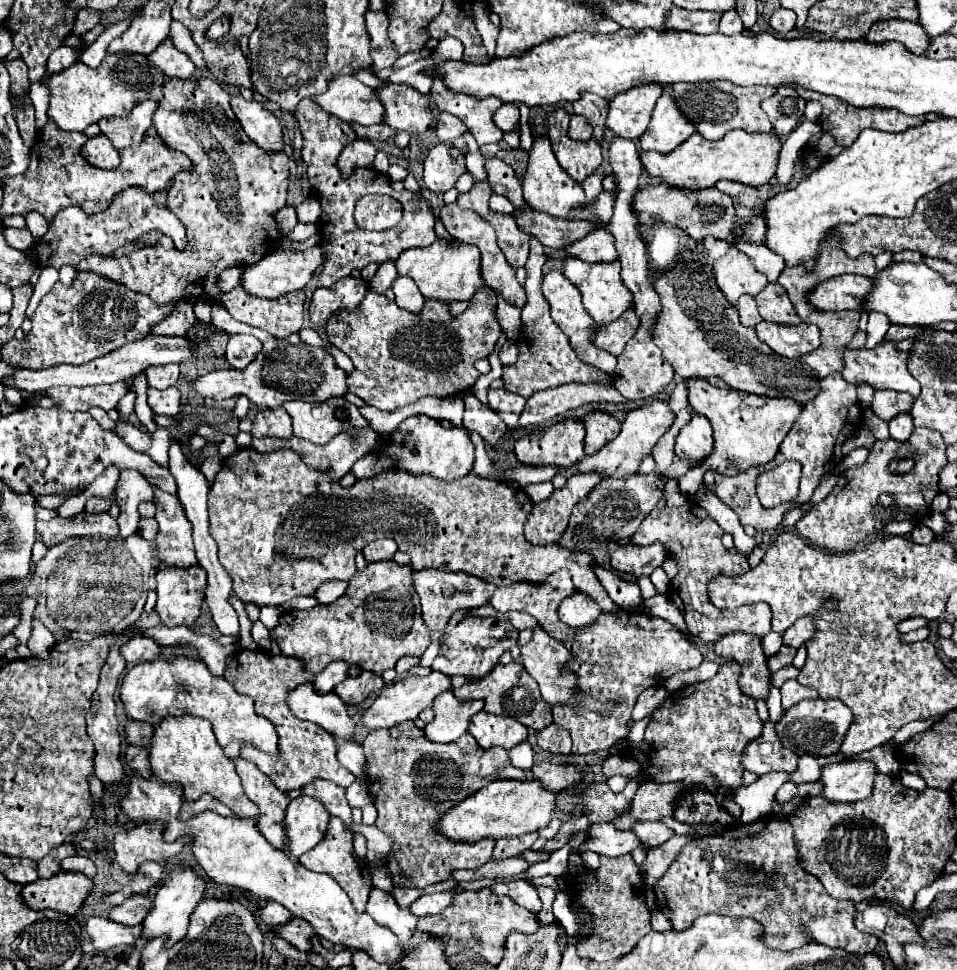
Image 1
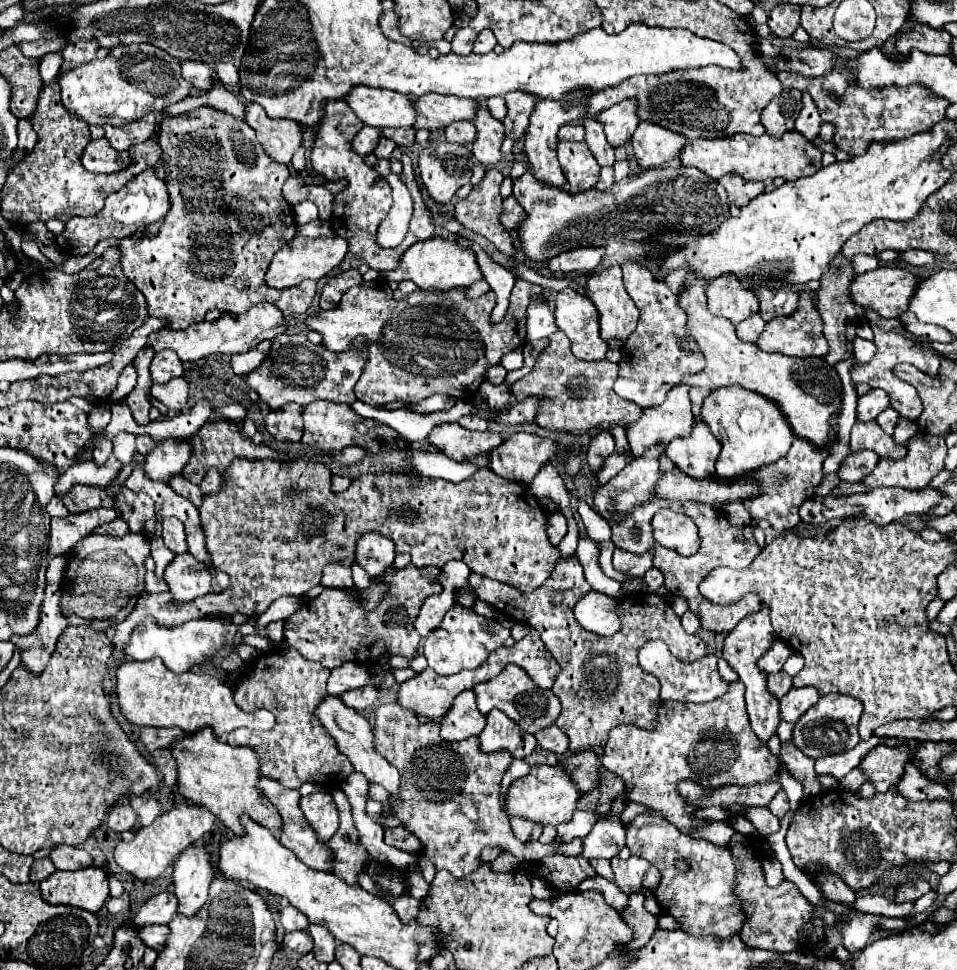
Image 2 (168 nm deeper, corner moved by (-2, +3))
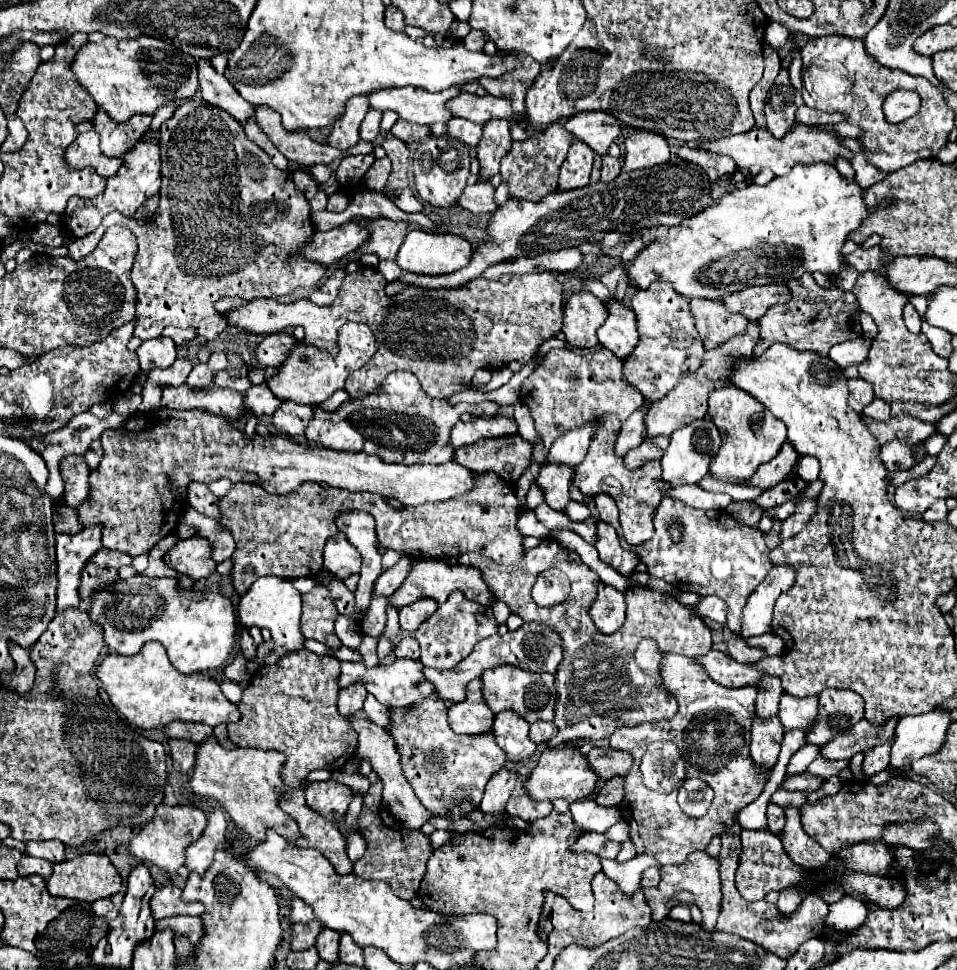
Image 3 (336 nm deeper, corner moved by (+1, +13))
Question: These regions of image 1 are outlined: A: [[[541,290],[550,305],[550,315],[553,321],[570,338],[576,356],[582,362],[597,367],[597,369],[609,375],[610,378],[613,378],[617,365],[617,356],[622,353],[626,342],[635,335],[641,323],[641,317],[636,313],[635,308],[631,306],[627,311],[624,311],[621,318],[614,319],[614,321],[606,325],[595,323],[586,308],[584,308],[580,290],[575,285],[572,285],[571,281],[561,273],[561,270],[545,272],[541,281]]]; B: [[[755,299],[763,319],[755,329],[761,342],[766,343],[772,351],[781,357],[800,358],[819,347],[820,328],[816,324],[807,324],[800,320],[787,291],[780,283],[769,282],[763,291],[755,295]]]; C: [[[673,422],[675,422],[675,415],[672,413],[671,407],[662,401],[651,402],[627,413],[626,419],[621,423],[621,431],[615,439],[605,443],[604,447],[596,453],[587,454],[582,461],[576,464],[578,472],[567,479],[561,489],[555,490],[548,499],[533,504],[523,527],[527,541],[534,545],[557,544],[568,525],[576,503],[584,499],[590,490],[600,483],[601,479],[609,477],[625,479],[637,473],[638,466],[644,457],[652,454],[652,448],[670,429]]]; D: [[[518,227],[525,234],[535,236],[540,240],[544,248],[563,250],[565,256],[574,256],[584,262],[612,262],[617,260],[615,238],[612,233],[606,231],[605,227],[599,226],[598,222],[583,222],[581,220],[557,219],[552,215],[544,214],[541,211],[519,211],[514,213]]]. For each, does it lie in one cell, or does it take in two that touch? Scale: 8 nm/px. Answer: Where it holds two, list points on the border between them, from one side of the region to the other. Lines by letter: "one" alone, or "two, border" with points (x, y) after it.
A: two, border (595, 323), (590, 328), (591, 340), (597, 346), (616, 356)
B: two, border (763, 320), (779, 324), (802, 322)
C: two, border (578, 472), (593, 472), (599, 474), (602, 478)
D: two, border (601, 227), (571, 243), (564, 250)

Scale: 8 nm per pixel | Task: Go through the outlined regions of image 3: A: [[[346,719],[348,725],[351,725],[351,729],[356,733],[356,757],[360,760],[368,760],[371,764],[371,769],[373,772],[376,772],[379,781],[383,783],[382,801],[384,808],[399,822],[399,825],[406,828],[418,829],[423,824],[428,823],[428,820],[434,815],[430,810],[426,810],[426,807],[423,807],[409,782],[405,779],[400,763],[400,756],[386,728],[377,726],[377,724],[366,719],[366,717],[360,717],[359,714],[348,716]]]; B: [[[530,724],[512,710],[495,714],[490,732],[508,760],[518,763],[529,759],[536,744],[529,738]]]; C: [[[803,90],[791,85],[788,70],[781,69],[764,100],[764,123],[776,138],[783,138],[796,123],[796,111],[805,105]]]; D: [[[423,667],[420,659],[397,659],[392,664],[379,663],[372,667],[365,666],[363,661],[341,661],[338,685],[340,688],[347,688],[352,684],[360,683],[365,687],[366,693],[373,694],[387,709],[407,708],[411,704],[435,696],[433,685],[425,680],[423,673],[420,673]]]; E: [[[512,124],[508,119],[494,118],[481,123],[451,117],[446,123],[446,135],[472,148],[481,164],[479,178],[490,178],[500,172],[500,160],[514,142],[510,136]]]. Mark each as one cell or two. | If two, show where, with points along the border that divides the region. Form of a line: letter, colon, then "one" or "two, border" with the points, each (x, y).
A: one
B: one
C: one
D: one
E: two, border (482, 124), (480, 140), (472, 149)

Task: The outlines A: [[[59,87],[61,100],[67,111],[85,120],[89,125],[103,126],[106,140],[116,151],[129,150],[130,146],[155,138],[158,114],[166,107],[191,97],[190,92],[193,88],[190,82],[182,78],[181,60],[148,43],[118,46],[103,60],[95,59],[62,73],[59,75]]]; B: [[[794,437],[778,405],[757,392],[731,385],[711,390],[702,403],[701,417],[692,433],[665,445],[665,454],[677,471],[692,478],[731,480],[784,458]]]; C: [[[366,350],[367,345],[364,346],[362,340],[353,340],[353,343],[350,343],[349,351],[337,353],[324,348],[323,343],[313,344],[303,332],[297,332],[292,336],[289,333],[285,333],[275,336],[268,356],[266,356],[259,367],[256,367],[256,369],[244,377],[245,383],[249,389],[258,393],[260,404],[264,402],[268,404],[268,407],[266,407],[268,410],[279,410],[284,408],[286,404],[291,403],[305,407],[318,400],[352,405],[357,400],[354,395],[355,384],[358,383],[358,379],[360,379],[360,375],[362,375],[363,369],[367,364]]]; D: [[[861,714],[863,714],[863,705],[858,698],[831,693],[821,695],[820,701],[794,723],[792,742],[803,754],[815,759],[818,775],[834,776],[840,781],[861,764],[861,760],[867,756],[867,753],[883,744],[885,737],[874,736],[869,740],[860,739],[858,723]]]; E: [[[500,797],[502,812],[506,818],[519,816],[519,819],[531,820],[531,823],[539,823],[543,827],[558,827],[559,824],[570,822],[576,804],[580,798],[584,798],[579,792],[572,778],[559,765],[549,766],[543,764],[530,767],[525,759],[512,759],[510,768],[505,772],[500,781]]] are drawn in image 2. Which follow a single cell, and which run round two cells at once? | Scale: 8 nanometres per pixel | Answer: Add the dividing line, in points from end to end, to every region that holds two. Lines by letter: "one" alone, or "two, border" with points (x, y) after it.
A: two, border (157, 114), (148, 112), (139, 119), (123, 125), (115, 126), (109, 123), (102, 125)
B: two, border (699, 419), (709, 428), (720, 444), (720, 451), (714, 464), (715, 476)
C: one
D: two, border (861, 741), (847, 750), (820, 756), (815, 759)
E: two, border (531, 767), (525, 775), (518, 777), (509, 786), (503, 806)

